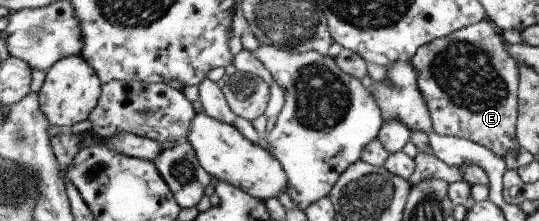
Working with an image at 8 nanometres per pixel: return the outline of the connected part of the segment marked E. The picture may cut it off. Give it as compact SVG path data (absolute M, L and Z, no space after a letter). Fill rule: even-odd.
M485 17L477 23L420 45L409 61L416 70L418 90L424 101L422 107L427 108L432 130L440 136L468 139L486 147L501 159L509 152L514 152L516 157L521 151L514 135L518 65L504 50L502 41L495 25Z

